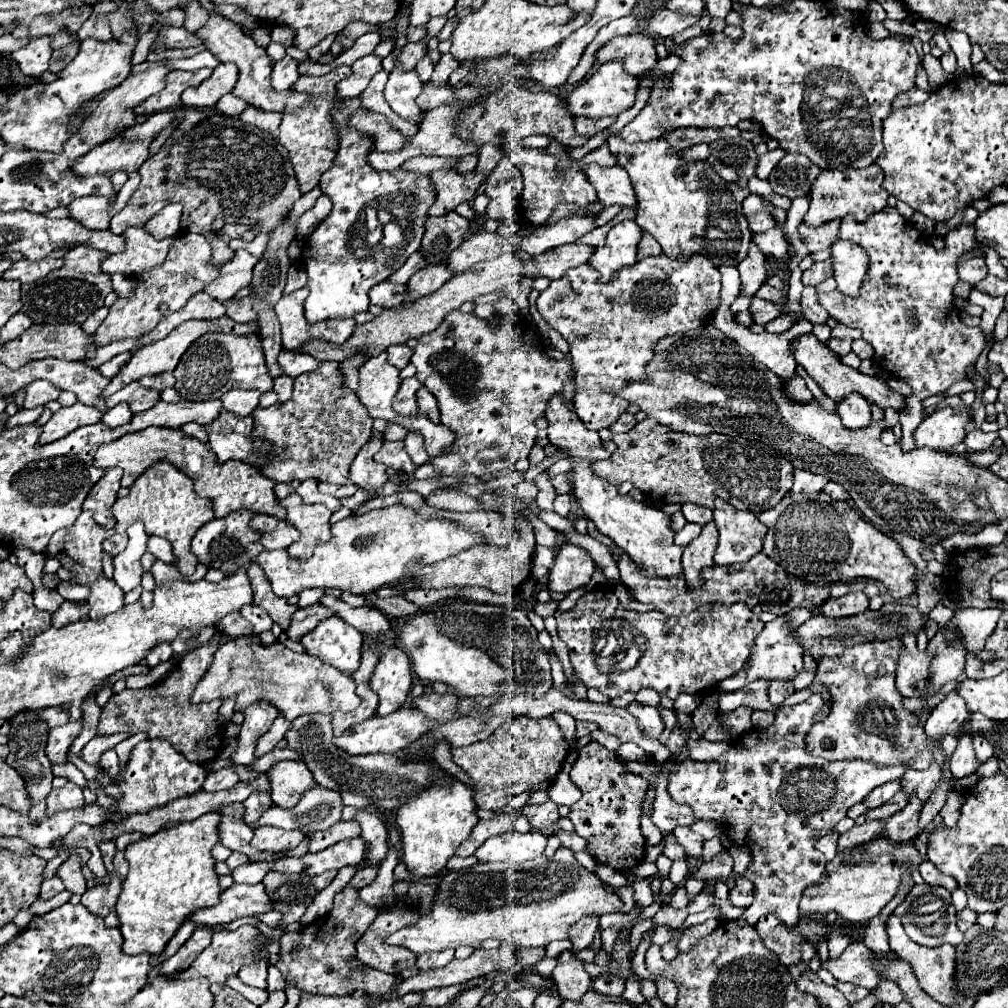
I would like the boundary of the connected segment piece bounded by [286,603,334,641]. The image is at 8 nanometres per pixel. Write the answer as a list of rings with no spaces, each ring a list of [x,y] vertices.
[[[314,603],[314,605],[306,607],[306,609],[298,609],[292,615],[292,623],[286,629],[286,635],[292,641],[300,641],[300,637],[306,631],[312,631],[312,627],[316,627],[316,623],[320,623],[324,617],[332,617],[332,615],[334,613],[330,609],[326,609],[324,605],[320,605],[320,603]]]

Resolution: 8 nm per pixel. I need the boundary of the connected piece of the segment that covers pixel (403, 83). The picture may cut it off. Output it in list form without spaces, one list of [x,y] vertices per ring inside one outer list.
[[[394,67],[384,87],[384,97],[394,113],[418,125],[422,111],[416,107],[414,101],[420,95],[420,91],[422,91],[422,81],[418,79],[416,71],[402,71],[400,67]]]

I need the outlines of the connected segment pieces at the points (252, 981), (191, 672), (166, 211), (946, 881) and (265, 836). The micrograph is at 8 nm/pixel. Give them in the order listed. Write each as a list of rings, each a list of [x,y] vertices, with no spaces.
[[[260,959],[256,963],[240,967],[238,977],[246,985],[252,985],[252,987],[258,987],[258,989],[266,989],[266,969],[268,969],[268,963],[264,959]]]
[[[216,635],[212,641],[188,651],[184,657],[180,657],[178,667],[170,671],[170,675],[150,687],[144,689],[124,689],[122,693],[114,695],[108,705],[102,709],[100,723],[98,723],[98,735],[112,735],[112,733],[140,733],[146,731],[148,737],[160,737],[172,743],[176,751],[186,755],[188,761],[206,765],[216,759],[216,755],[222,749],[224,735],[220,725],[216,723],[218,707],[222,705],[220,701],[210,701],[210,703],[200,703],[192,705],[190,703],[190,693],[198,679],[204,675],[208,665],[212,663],[212,655],[222,641],[222,635]]]
[[[172,203],[164,207],[156,217],[152,217],[146,223],[146,229],[154,239],[172,237],[180,231],[180,217],[182,217],[182,207],[178,203]]]
[[[924,861],[924,863],[920,865],[920,875],[922,875],[922,879],[924,879],[926,883],[930,883],[930,885],[940,885],[940,887],[944,887],[944,889],[948,889],[948,891],[954,891],[954,889],[958,887],[956,879],[952,879],[952,877],[948,877],[948,875],[940,873],[940,871],[936,869],[936,865],[930,863],[930,861]]]
[[[258,827],[254,831],[253,838],[250,842],[252,847],[260,849],[260,851],[288,851],[300,845],[300,841],[304,839],[304,833],[294,829],[294,831],[284,831],[278,827]]]

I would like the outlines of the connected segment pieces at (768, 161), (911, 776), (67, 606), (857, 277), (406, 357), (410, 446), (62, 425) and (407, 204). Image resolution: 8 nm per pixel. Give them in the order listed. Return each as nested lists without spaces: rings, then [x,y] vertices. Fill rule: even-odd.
[[[778,147],[778,149],[774,149],[774,151],[768,151],[766,155],[762,155],[762,157],[758,159],[756,177],[758,177],[758,179],[768,179],[770,171],[778,165],[778,161],[780,161],[782,157],[784,157],[784,151],[780,151],[780,147]]]
[[[932,763],[930,769],[926,769],[926,771],[908,769],[906,775],[902,777],[904,793],[910,795],[912,787],[914,787],[914,791],[918,791],[918,795],[922,797],[922,801],[930,799],[936,793],[936,789],[938,789],[938,785],[940,785],[942,779],[944,779],[944,767],[938,765],[938,763]]]
[[[64,601],[60,609],[52,615],[52,627],[64,627],[68,623],[80,621],[88,617],[88,603],[72,603]]]
[[[838,239],[832,245],[830,259],[832,259],[832,269],[834,269],[834,279],[838,283],[838,291],[842,291],[844,295],[856,297],[862,285],[862,279],[866,275],[866,269],[868,269],[866,251],[852,241]]]
[[[394,345],[394,347],[388,347],[386,349],[388,353],[388,363],[402,369],[410,363],[410,357],[412,357],[412,349],[408,345]]]
[[[408,433],[408,437],[404,439],[404,445],[414,465],[424,465],[428,461],[428,453],[424,449],[424,439],[420,433]]]
[[[76,403],[72,407],[62,407],[44,425],[44,429],[40,433],[40,445],[52,443],[52,441],[76,431],[78,427],[94,425],[96,421],[100,421],[100,417],[102,417],[102,413],[96,407],[88,407],[82,403]]]
[[[346,99],[340,109],[332,111],[332,121],[342,129],[340,131],[340,151],[334,159],[334,165],[322,175],[320,189],[326,193],[334,207],[330,215],[314,229],[314,233],[306,239],[302,259],[306,261],[304,269],[308,275],[306,287],[310,295],[304,301],[308,323],[320,323],[328,319],[348,319],[356,313],[368,311],[368,291],[386,281],[402,263],[418,251],[426,211],[434,199],[434,187],[428,175],[406,173],[400,169],[394,171],[374,171],[366,163],[366,155],[370,153],[370,139],[360,135],[358,131],[348,131],[346,123],[352,111],[360,107],[360,99]],[[366,211],[376,211],[376,227],[368,223]],[[396,223],[402,229],[402,241],[392,243],[388,235],[384,235],[384,225]]]

